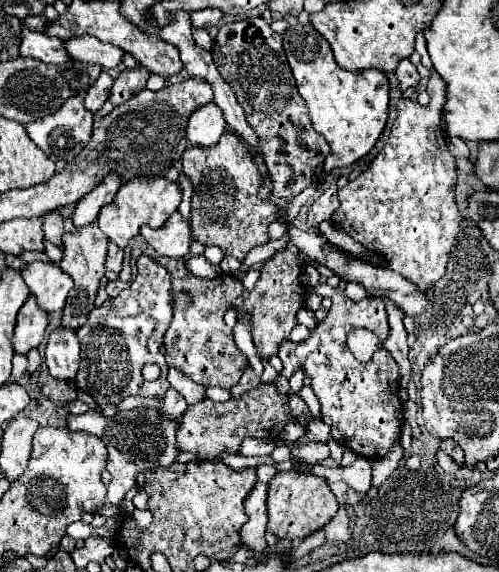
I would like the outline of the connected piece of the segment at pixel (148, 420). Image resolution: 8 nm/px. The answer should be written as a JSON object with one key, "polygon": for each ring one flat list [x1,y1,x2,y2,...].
{"polygon":[[134,408,134,410,120,410,112,420,100,416,96,410,88,410,86,414,66,418,66,428,72,432,88,432,94,434,106,444,108,448,108,472,112,480,108,484,108,502,118,506,128,490,136,482,136,474,146,466,142,462,162,462,164,466,172,464,178,456,176,448,176,422,162,420,158,416,158,408]]}

